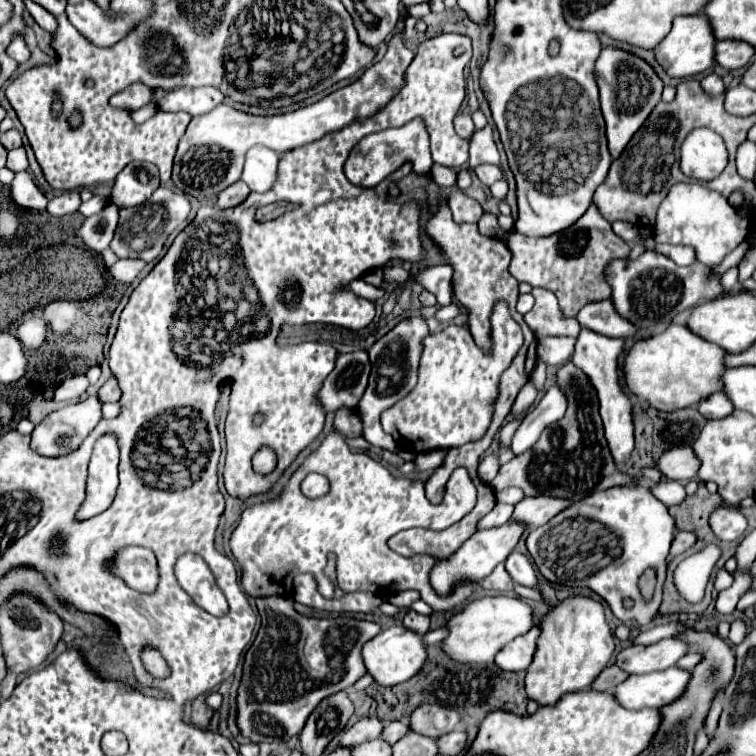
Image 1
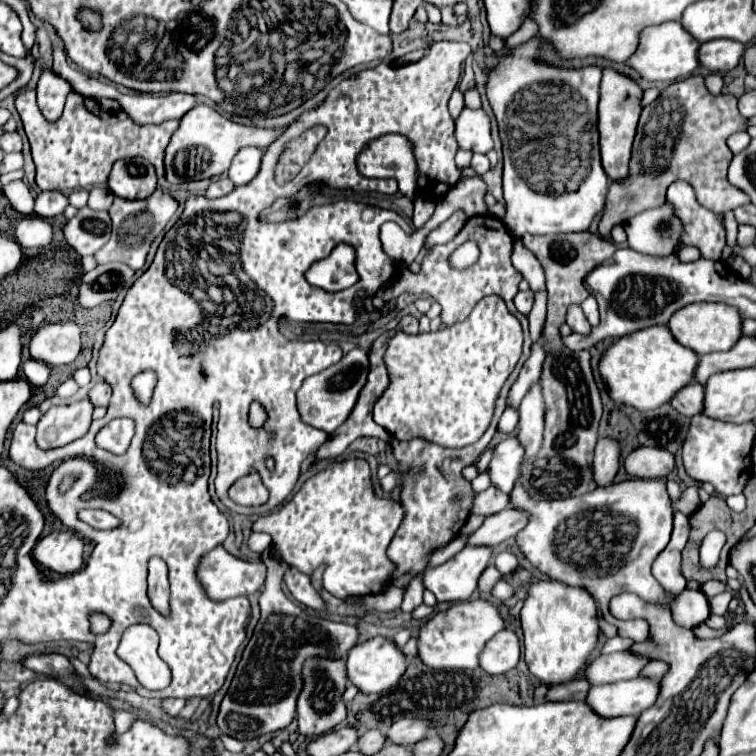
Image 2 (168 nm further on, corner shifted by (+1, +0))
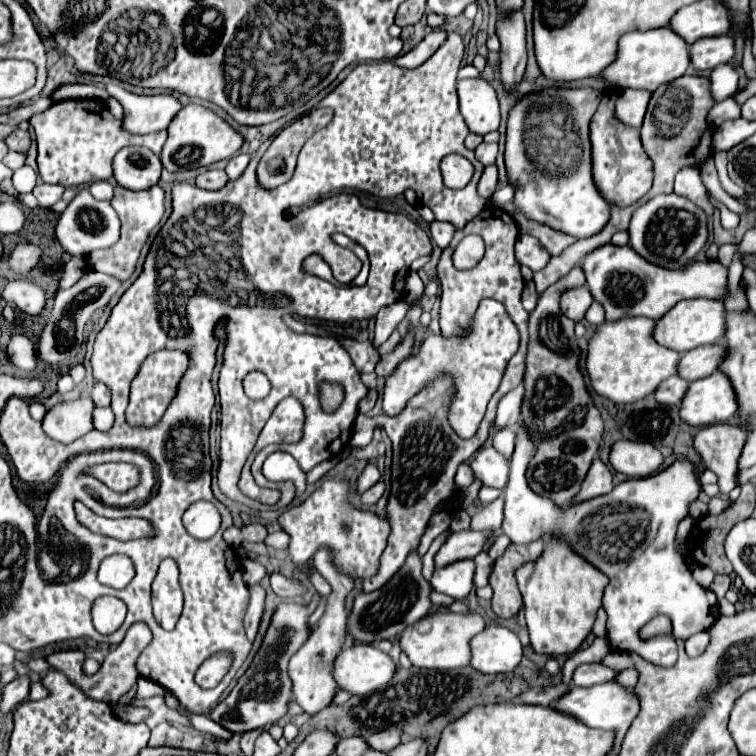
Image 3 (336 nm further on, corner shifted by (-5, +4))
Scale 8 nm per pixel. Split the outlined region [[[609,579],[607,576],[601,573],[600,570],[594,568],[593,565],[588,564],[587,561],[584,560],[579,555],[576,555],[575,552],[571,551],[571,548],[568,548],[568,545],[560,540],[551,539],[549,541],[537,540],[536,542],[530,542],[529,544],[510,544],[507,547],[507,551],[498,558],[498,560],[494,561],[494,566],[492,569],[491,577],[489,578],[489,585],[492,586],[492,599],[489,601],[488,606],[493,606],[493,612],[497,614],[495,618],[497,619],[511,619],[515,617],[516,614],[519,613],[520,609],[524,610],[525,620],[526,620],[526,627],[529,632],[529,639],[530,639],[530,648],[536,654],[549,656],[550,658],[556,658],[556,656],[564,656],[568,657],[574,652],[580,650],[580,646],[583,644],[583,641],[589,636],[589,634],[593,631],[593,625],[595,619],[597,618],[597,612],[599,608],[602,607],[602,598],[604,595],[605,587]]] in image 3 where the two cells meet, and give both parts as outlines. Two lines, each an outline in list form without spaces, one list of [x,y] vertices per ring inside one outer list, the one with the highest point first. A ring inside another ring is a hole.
[[[543,540],[529,544],[510,544],[507,551],[494,561],[489,585],[492,586],[492,599],[488,606],[493,606],[497,619],[511,619],[522,609],[523,602],[519,592],[516,573],[524,564],[541,559],[544,550]]]
[[[560,540],[544,543],[540,560],[524,564],[516,573],[521,593],[530,648],[536,654],[556,658],[568,657],[580,650],[583,641],[593,631],[597,612],[602,607],[605,587],[609,582],[600,570],[588,564]]]

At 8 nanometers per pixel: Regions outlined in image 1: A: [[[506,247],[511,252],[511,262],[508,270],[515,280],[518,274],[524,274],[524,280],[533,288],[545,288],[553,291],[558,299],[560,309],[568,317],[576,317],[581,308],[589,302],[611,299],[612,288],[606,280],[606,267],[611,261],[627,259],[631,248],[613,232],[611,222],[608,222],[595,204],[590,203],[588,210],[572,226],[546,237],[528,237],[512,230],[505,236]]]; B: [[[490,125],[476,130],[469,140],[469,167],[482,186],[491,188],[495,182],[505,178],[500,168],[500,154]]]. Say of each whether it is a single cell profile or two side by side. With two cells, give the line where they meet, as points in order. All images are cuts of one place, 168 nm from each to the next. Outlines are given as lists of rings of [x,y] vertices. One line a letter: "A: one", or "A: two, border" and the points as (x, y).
A: one
B: two, border (498, 165), (481, 163), (471, 169)

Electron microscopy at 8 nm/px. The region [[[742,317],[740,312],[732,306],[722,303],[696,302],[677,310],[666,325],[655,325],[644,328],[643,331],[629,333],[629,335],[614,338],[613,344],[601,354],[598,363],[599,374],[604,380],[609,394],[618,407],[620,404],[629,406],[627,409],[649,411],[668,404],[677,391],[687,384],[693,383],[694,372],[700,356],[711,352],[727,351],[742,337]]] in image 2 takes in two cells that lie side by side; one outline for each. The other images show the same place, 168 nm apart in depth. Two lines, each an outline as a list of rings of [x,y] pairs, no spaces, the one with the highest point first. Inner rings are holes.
[[[696,302],[677,310],[669,319],[673,338],[698,356],[711,352],[727,351],[742,337],[742,317],[732,306],[722,303]]]
[[[667,325],[644,328],[643,331],[614,338],[612,343],[601,354],[598,368],[609,398],[618,407],[625,404],[629,406],[627,409],[637,411],[659,408],[662,404],[668,404],[677,391],[694,381],[700,356],[679,344]]]

